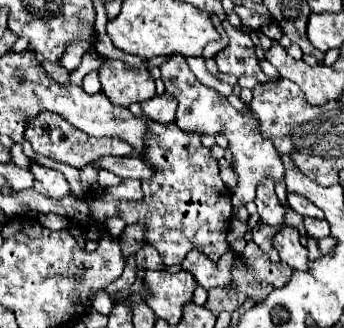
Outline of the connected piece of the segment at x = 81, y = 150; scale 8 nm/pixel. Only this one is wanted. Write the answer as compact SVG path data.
M40 112L36 118L32 118L30 124L26 126L24 140L28 140L32 144L36 154L54 158L54 160L70 164L74 168L84 168L86 164L90 164L102 156L130 156L132 154L132 146L128 142L124 142L122 138L90 138L82 130L76 130L62 116L52 114L52 112Z

